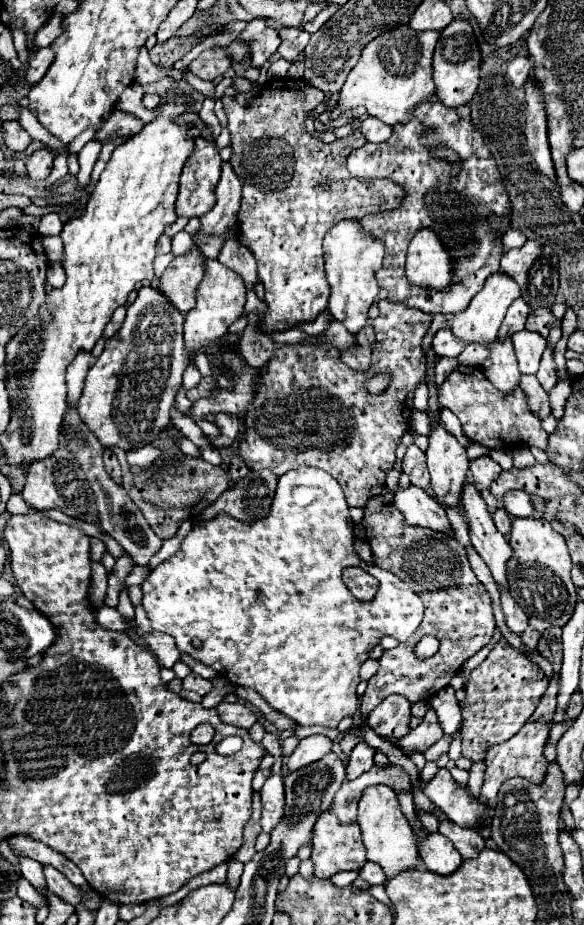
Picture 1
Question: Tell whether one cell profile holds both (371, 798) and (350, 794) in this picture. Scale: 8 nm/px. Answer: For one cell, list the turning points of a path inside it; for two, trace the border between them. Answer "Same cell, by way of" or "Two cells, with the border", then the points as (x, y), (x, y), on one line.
Two cells, with the border (367, 853), (361, 837), (361, 828), (357, 823), (357, 807), (362, 792), (373, 785), (386, 784), (386, 786), (393, 788), (397, 795)

